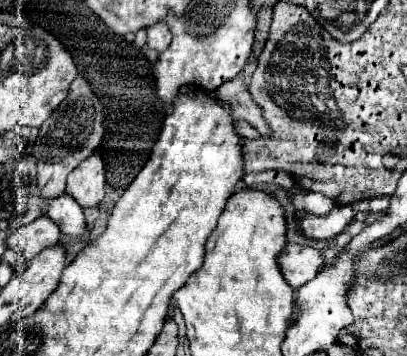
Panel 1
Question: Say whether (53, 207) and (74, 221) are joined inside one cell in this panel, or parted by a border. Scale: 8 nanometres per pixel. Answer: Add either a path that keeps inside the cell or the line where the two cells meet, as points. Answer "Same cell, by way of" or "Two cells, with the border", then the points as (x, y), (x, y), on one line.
Same cell, by way of (65, 209), (74, 219)

